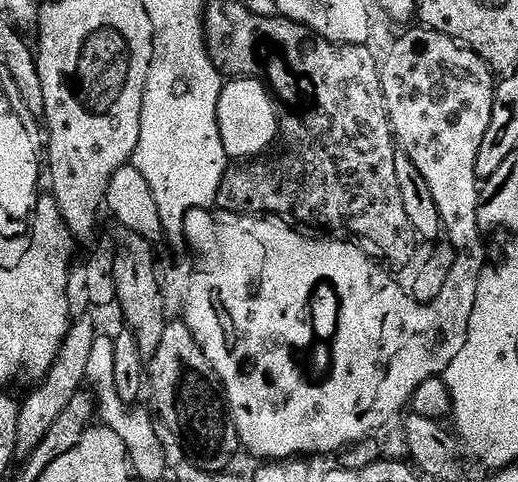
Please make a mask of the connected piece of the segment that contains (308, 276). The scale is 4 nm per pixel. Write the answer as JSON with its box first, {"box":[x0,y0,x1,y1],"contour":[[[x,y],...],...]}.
{"box":[183,29,495,461],"contour":[[[420,29],[409,31],[389,51],[389,56],[380,64],[381,88],[385,98],[385,108],[389,114],[389,124],[393,130],[394,140],[399,144],[400,150],[405,151],[423,173],[427,185],[431,185],[431,197],[435,197],[435,205],[441,214],[441,225],[448,242],[455,245],[456,263],[451,269],[447,285],[435,300],[430,303],[421,303],[414,299],[412,294],[397,281],[391,283],[379,269],[370,266],[365,258],[355,250],[343,249],[337,243],[313,243],[301,239],[286,231],[285,227],[276,222],[256,222],[251,215],[238,215],[232,220],[225,232],[225,252],[223,253],[223,266],[217,275],[201,275],[196,282],[187,286],[189,300],[186,301],[183,321],[191,329],[195,341],[203,349],[207,361],[215,369],[225,389],[225,397],[229,400],[229,414],[233,416],[233,424],[237,436],[241,439],[242,448],[253,455],[258,455],[261,461],[291,460],[309,455],[329,455],[332,451],[341,453],[346,448],[352,447],[362,439],[376,436],[379,432],[400,413],[410,406],[410,400],[416,390],[428,379],[444,376],[445,370],[459,357],[463,345],[467,345],[467,329],[471,325],[471,309],[475,309],[475,297],[479,293],[481,274],[485,272],[486,236],[477,230],[477,204],[479,202],[479,180],[475,173],[475,161],[479,157],[479,145],[483,145],[483,137],[491,125],[491,113],[495,101],[495,72],[484,63],[482,59],[470,51],[468,47],[457,40],[440,35],[437,31]]]}

